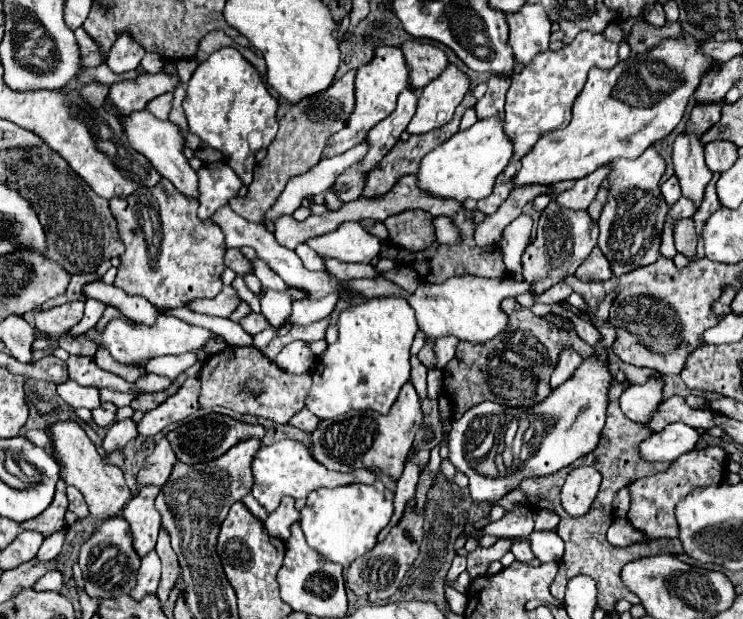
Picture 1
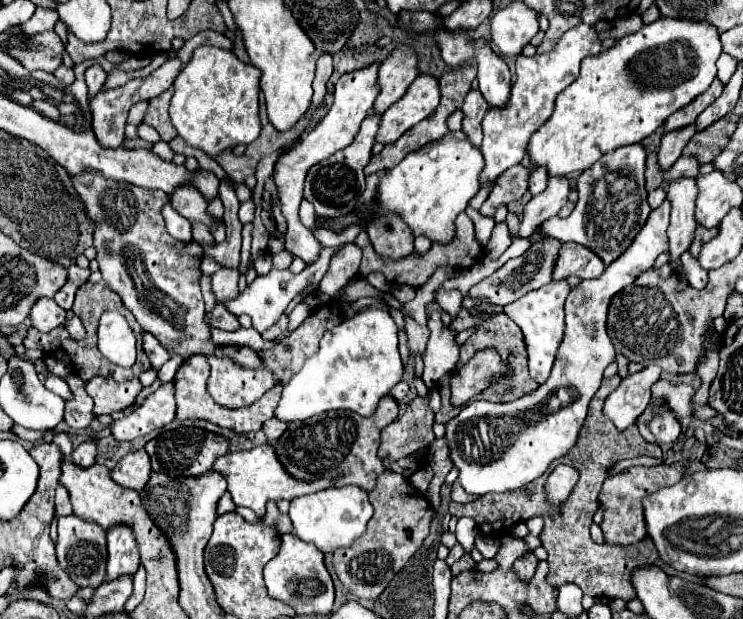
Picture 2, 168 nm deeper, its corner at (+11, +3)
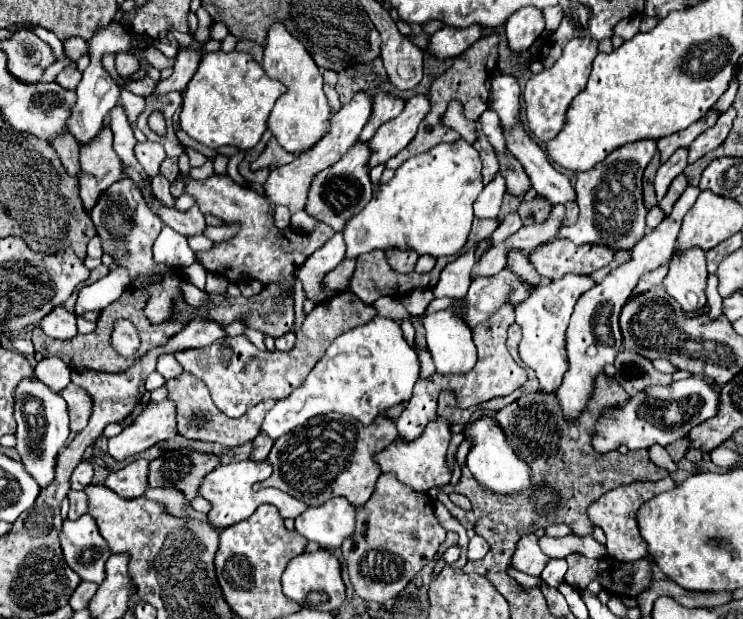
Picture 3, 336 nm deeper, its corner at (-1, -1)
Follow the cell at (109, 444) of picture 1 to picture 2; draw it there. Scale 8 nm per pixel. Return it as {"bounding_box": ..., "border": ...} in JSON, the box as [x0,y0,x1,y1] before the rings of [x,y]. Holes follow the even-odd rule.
{"bounding_box":[70,438,98,466],"border":[[[90,438],[86,442],[82,442],[70,456],[72,462],[80,464],[80,466],[90,466],[94,464],[94,458],[96,458],[96,452],[98,452],[98,440],[96,438]]]}

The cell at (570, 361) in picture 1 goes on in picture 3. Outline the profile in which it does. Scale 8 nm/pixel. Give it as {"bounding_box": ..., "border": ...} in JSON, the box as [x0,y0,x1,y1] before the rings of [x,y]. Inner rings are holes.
{"bounding_box":[516,274,594,392],"border":[[[568,274],[564,280],[548,282],[546,286],[536,288],[528,300],[516,306],[516,324],[522,326],[522,340],[518,346],[522,362],[536,372],[540,388],[544,392],[554,392],[562,384],[562,376],[568,370],[566,358],[566,328],[576,300],[594,286],[592,276]]]}

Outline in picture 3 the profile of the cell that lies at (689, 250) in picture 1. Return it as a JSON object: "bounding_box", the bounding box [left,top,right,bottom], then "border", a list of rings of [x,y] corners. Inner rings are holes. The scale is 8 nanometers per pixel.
{"bounding_box":[706,274,722,320],"border":[[[712,274],[708,278],[708,288],[706,288],[706,296],[708,296],[708,306],[710,306],[710,320],[718,320],[720,314],[722,314],[722,298],[716,294],[716,284],[718,284],[718,278]]]}

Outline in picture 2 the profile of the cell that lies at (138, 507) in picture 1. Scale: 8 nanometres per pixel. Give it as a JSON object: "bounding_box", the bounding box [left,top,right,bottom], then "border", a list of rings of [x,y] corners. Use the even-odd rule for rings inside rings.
{"bounding_box":[106,524,140,580],"border":[[[126,524],[108,528],[108,564],[106,580],[114,580],[122,574],[134,574],[140,566],[140,550],[134,532]]]}

